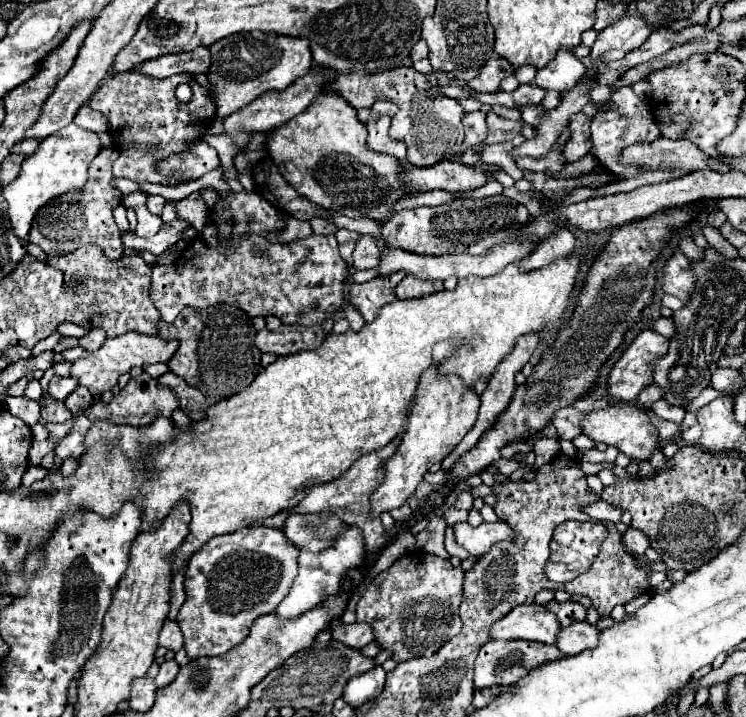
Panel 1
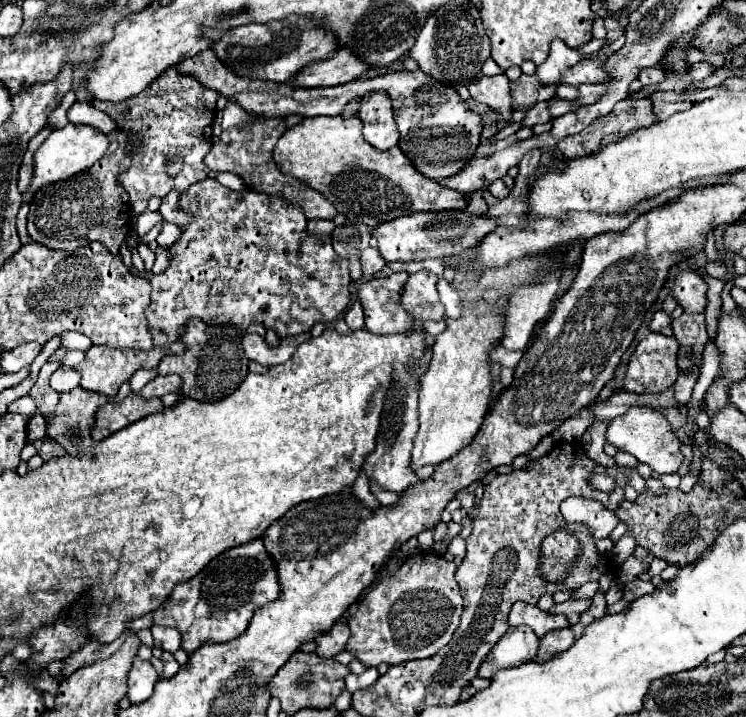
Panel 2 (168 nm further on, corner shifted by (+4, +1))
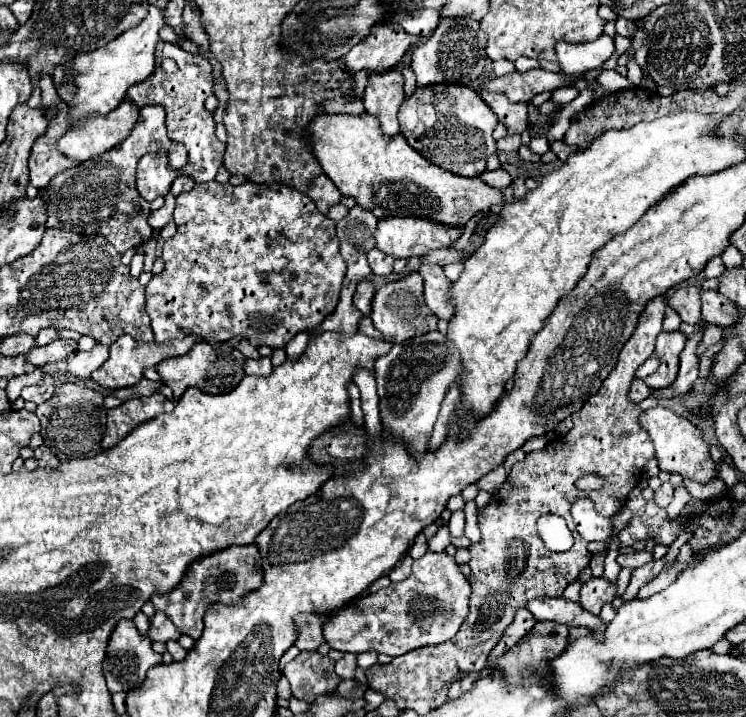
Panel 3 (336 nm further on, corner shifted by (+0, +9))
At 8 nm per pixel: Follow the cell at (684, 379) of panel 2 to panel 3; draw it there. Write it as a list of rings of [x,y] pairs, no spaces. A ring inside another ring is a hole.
[[[707,325],[707,327],[705,327],[705,331],[703,331],[703,339],[701,339],[701,343],[699,343],[697,355],[701,357],[701,355],[703,355],[703,353],[709,349],[709,345],[719,343],[719,341],[721,341],[721,337],[723,337],[723,329],[721,329],[721,327]]]

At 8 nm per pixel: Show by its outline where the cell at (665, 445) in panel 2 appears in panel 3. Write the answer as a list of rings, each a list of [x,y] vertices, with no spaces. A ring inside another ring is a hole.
[[[657,405],[653,409],[647,409],[639,415],[639,425],[645,429],[655,445],[655,457],[659,461],[659,467],[663,471],[677,471],[683,477],[695,479],[699,483],[707,483],[715,477],[715,463],[709,457],[709,443],[703,441],[703,433],[683,415],[677,415],[675,411]]]

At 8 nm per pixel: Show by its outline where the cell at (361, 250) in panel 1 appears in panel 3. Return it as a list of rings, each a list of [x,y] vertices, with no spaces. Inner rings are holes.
[[[377,247],[369,251],[369,267],[373,273],[377,275],[389,275],[393,271],[393,257],[385,255],[383,251],[379,251]]]

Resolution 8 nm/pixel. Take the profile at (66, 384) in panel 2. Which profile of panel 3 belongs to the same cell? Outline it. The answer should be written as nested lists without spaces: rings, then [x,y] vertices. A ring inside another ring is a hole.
[[[95,345],[91,351],[77,351],[69,357],[69,375],[87,379],[95,369],[103,365],[103,361],[109,357],[109,347],[107,345]]]

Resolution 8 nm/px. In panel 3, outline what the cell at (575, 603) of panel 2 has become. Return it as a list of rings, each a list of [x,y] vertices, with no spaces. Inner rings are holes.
[[[593,577],[589,579],[583,589],[581,589],[581,597],[579,597],[579,605],[583,609],[587,609],[593,615],[599,615],[601,607],[607,601],[613,601],[615,597],[615,585],[611,585],[607,579],[603,577]]]

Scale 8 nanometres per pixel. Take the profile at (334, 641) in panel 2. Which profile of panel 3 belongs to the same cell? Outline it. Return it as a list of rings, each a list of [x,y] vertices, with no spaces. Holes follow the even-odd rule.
[[[301,613],[295,617],[295,623],[299,627],[299,637],[295,641],[295,645],[301,651],[317,651],[323,643],[323,625],[329,621],[329,617],[321,617],[321,615],[307,615]]]

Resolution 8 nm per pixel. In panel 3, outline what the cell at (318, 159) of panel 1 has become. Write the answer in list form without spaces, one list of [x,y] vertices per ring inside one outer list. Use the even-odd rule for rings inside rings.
[[[369,113],[361,115],[317,115],[305,129],[311,151],[323,173],[345,197],[353,197],[363,209],[371,209],[377,219],[391,215],[427,217],[447,225],[463,227],[477,211],[491,209],[503,201],[499,189],[485,185],[479,177],[457,177],[421,157],[409,147],[403,135],[385,137],[379,121]]]

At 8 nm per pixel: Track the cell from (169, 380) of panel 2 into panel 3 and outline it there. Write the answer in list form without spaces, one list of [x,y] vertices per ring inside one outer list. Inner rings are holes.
[[[141,379],[137,385],[133,385],[133,387],[129,387],[129,389],[123,389],[123,391],[117,391],[117,393],[113,393],[113,395],[117,395],[117,397],[121,397],[123,401],[127,399],[127,395],[131,397],[131,395],[153,395],[155,391],[159,391],[161,387],[163,387],[165,383],[163,381],[149,381],[149,379]]]

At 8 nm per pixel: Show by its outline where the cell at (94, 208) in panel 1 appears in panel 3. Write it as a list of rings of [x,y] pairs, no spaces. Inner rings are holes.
[[[145,105],[139,111],[139,119],[131,135],[121,141],[111,151],[89,159],[77,167],[65,169],[55,175],[49,185],[41,191],[41,197],[47,205],[47,227],[67,229],[75,233],[103,235],[115,245],[119,253],[139,247],[153,235],[149,225],[149,201],[143,201],[135,187],[137,163],[145,153],[151,151],[168,151],[169,164],[179,170],[187,163],[187,150],[182,143],[171,141],[165,131],[165,109],[157,105]]]

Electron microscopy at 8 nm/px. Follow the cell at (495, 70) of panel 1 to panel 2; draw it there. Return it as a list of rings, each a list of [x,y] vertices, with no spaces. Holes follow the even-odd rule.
[[[505,75],[481,77],[479,81],[469,85],[469,93],[477,103],[483,103],[497,111],[505,121],[511,119],[511,95],[509,95],[509,79]]]

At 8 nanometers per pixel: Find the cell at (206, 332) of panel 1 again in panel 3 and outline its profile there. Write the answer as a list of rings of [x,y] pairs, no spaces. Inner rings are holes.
[[[197,341],[189,353],[161,361],[157,365],[157,371],[159,371],[161,379],[173,389],[173,397],[179,399],[187,387],[197,387],[203,393],[227,393],[227,391],[231,391],[245,375],[243,363],[245,363],[245,357],[241,353],[235,353],[235,349],[229,343],[219,343],[213,347],[211,343]]]

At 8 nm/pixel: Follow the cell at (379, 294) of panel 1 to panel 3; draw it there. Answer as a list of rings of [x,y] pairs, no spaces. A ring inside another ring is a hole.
[[[417,271],[405,275],[399,281],[387,283],[375,291],[373,303],[371,303],[371,321],[375,329],[381,331],[381,335],[391,343],[401,343],[417,335],[425,335],[429,331],[437,329],[437,317],[427,309],[423,303],[423,279]]]

